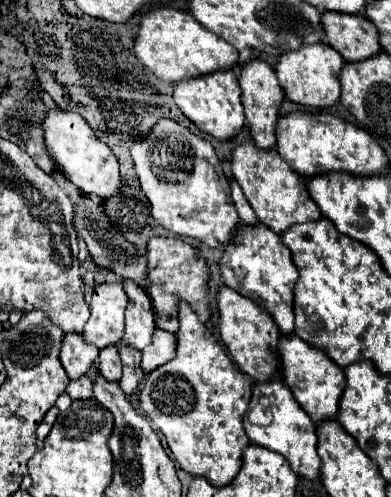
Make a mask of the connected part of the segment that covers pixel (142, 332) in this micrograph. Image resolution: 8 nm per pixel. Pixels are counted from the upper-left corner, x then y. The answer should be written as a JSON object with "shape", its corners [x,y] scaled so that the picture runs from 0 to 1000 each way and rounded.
{"shape":[[[315,559],[309,571],[330,596],[330,616],[320,624],[320,676],[315,688],[366,704],[386,688],[386,672],[396,664],[391,648],[391,616],[376,584],[350,567]]]}

